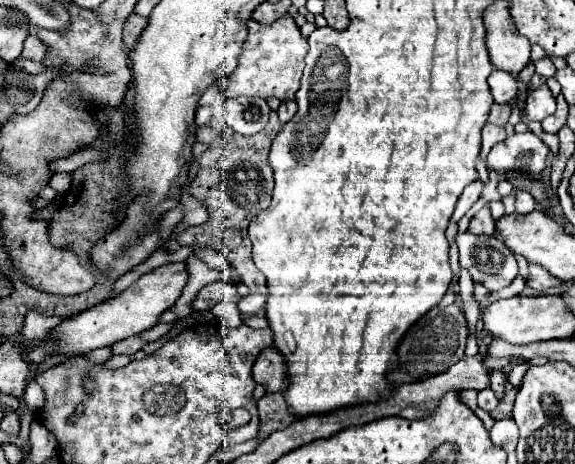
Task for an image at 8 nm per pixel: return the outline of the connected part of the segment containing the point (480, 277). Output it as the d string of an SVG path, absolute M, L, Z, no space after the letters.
M457 234L459 264L469 270L473 282L483 284L487 290L501 290L509 286L519 268L513 252L495 236Z

